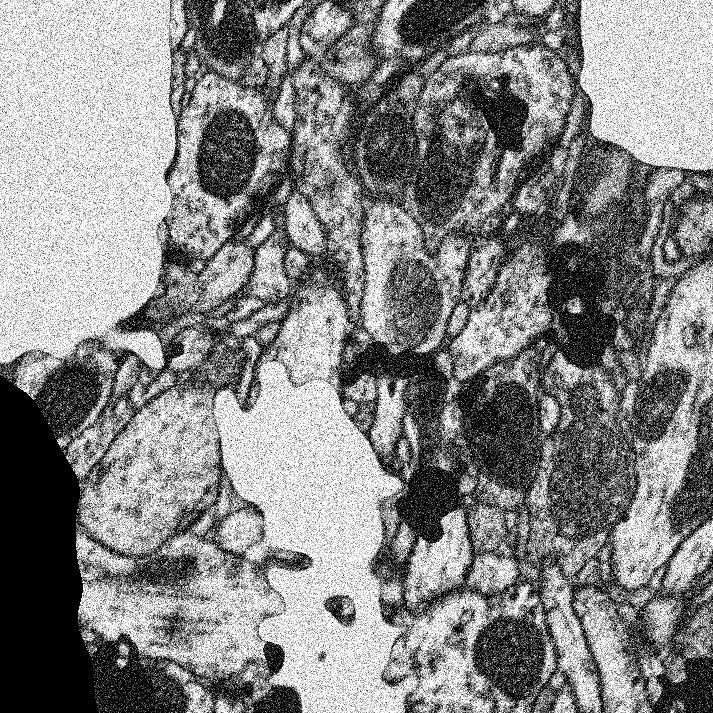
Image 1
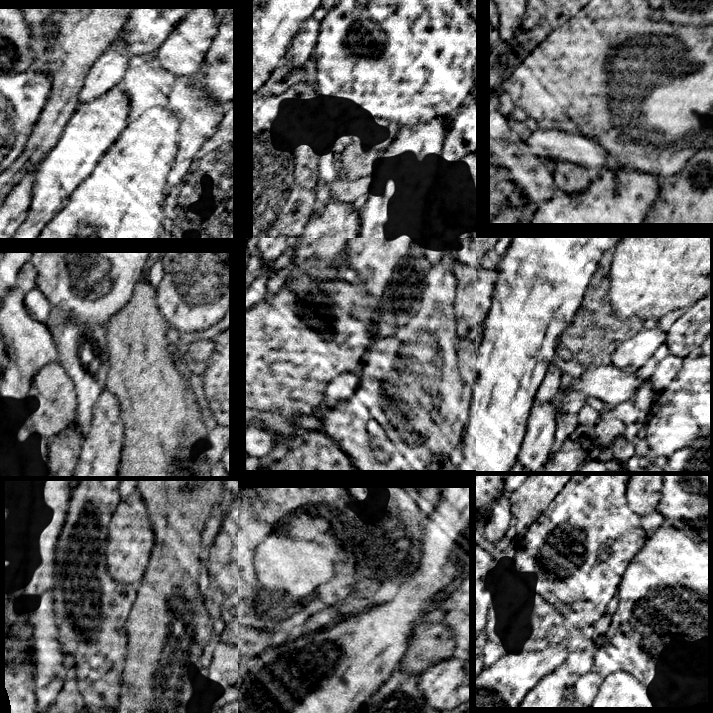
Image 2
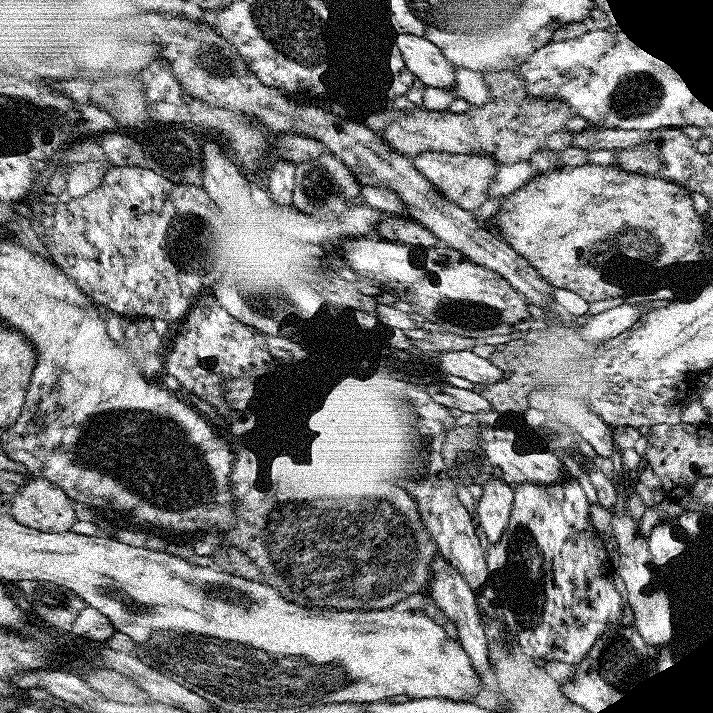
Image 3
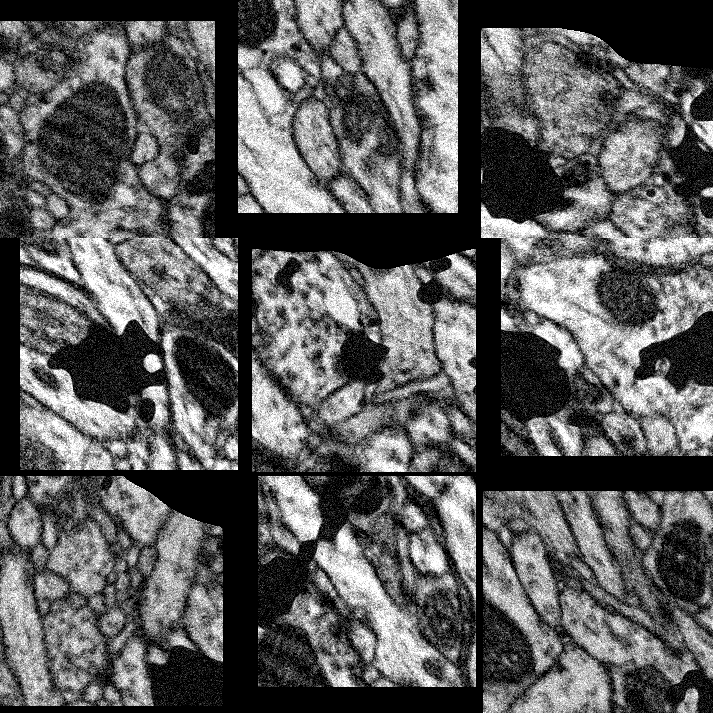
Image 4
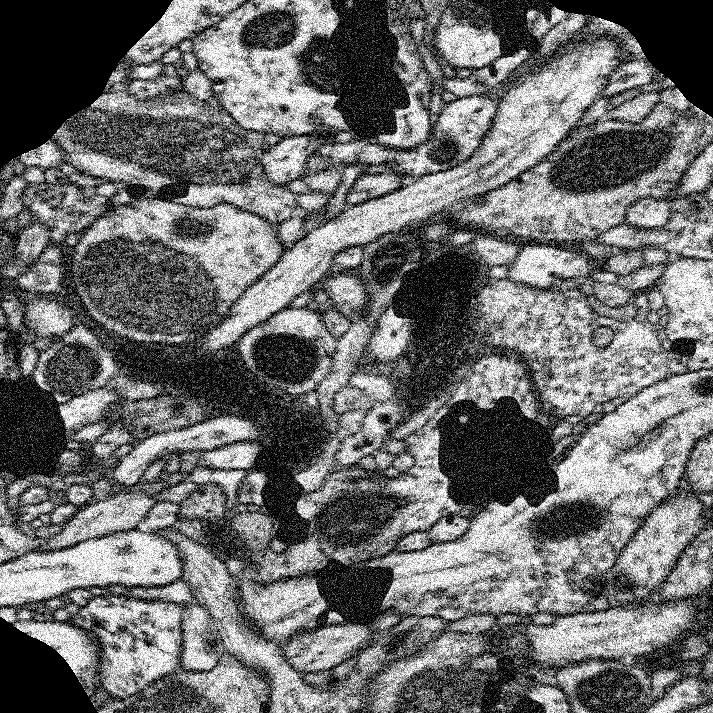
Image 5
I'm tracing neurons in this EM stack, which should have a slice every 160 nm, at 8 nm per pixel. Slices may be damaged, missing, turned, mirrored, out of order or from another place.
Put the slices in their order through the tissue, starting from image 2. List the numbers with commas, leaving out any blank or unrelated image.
2, 1, 3, 4, 5

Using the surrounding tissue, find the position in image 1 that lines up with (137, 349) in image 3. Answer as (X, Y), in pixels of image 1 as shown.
(551, 186)

